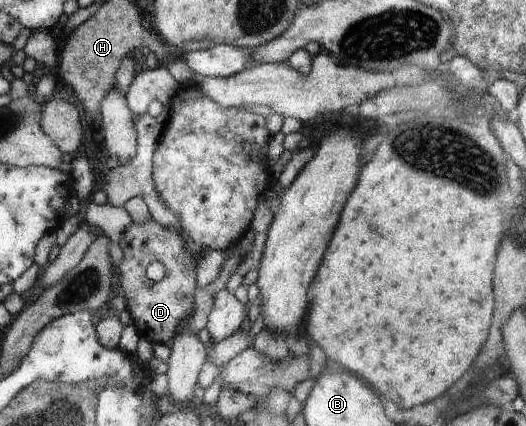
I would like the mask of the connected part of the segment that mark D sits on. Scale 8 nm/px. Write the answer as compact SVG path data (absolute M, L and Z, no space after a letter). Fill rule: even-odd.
M152 218L144 224L132 224L127 229L120 245L125 253L125 260L116 267L116 271L118 283L123 288L123 295L128 305L127 310L132 315L133 323L146 340L171 346L182 321L194 309L193 297L198 286L196 283L198 279L196 279L196 263L189 253L192 246L187 243L187 248L184 249L184 241L176 230L163 226ZM154 261L159 261L164 265L165 275L150 287L145 279L146 269Z

